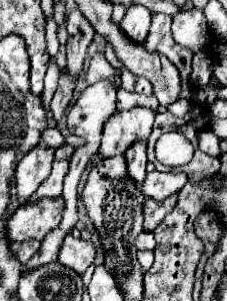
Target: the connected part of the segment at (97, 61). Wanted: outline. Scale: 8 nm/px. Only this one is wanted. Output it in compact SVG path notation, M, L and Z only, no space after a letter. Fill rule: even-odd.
M94 55L92 63L90 63L90 69L88 69L88 83L92 85L100 79L110 79L110 81L114 81L116 87L120 87L120 79L114 77L114 69L106 61L106 57L104 55Z

